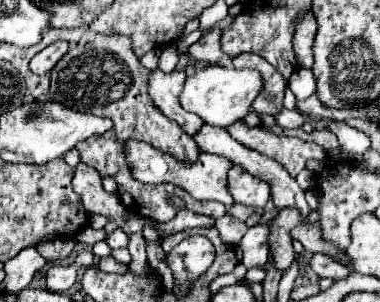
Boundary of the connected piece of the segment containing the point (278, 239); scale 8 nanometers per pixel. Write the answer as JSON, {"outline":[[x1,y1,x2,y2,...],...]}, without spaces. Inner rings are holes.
{"outline":[[280,210,278,216,270,222,268,234,268,252,276,270,288,270,296,254,292,250,290,228,298,224,298,210]]}

